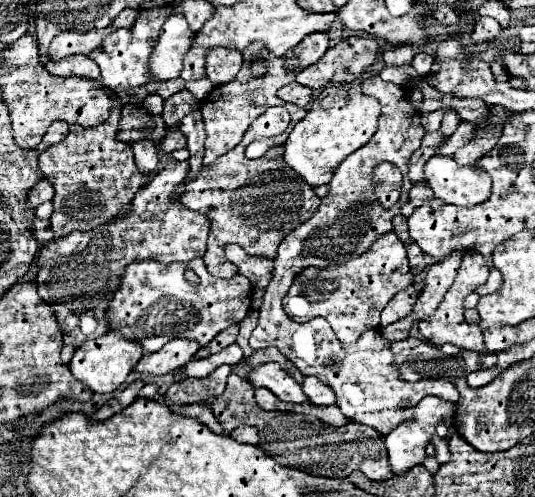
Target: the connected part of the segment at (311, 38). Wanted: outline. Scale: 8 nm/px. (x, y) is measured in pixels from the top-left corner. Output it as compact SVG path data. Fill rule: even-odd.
M313 32L313 34L305 36L291 52L287 52L281 58L265 52L261 46L249 46L247 54L243 54L243 66L241 66L239 74L235 76L235 80L221 84L221 86L215 86L213 92L203 100L201 112L203 112L206 132L203 166L209 168L219 156L233 150L241 142L243 132L249 128L249 124L271 106L285 106L291 114L291 122L297 124L303 118L303 114L307 112L307 108L299 108L295 104L283 102L281 98L277 98L277 90L295 80L293 70L311 66L313 62L317 62L327 52L327 48L329 48L327 32ZM257 52L259 52L259 56L263 56L263 60L267 60L267 74L263 74L263 76L251 74L251 64L253 64L253 60L257 60Z

